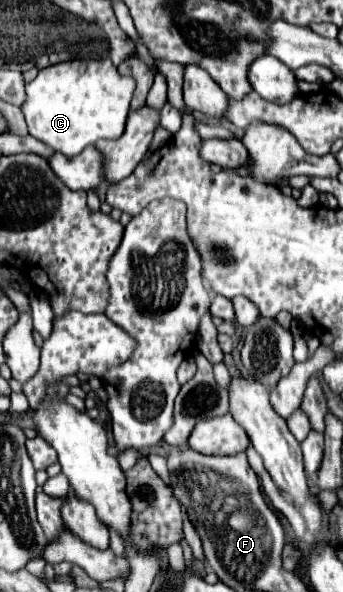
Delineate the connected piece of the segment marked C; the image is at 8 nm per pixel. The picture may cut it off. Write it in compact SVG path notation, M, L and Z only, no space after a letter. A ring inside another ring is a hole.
M72 60L70 64L40 70L38 76L26 84L22 112L30 136L64 156L76 156L98 140L118 140L122 136L132 92L134 80L120 76L110 60Z

